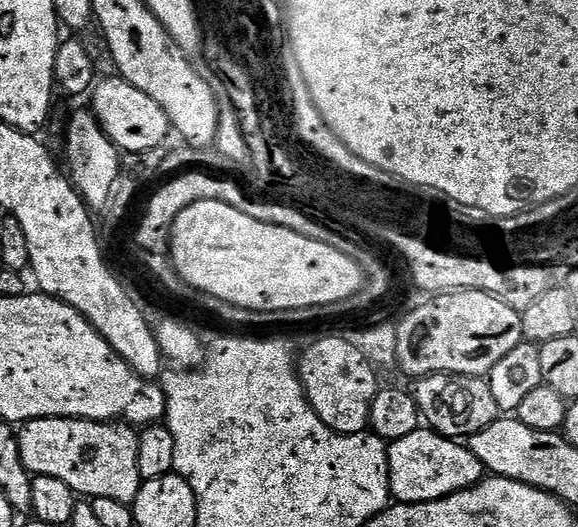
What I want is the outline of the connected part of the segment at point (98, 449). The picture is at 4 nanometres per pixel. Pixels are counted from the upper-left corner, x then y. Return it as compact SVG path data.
M48 416L26 420L17 432L17 445L23 466L33 476L59 478L67 482L74 494L81 498L115 498L115 502L132 505L143 483L139 474L138 433L124 422L104 420L76 420L70 416Z

